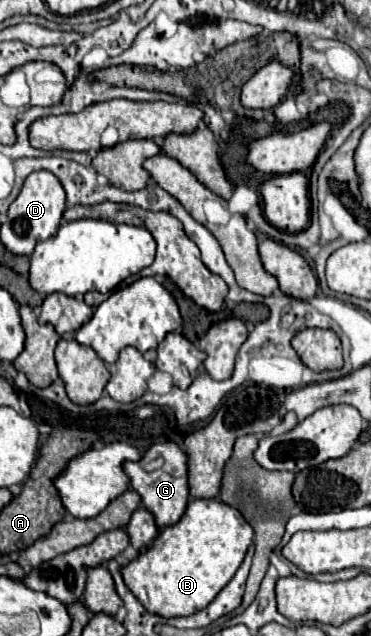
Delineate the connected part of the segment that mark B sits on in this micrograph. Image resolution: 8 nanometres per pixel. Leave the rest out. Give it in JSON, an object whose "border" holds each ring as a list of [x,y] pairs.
{"border":[[[192,500],[178,524],[158,534],[154,544],[122,570],[126,586],[142,606],[158,616],[192,616],[206,608],[240,568],[254,530],[242,512],[220,500]]]}

